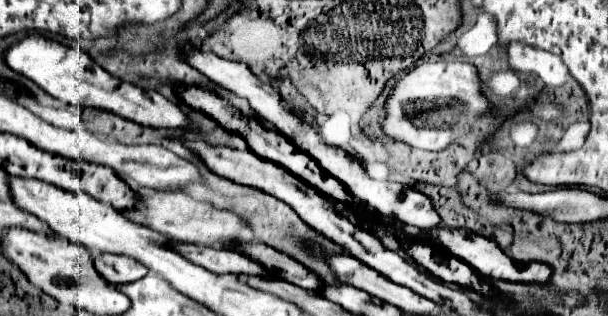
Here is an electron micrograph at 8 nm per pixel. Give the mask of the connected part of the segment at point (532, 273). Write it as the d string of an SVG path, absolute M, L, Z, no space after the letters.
M439 228L439 230L433 230L431 234L429 232L421 234L421 238L433 242L435 246L439 246L439 248L451 252L453 256L457 256L459 260L467 262L473 270L477 270L485 278L499 278L499 280L509 280L509 282L527 282L527 284L541 284L541 286L549 286L551 284L551 272L553 270L547 264L539 264L539 262L521 264L521 262L515 262L507 254L503 254L501 248L493 240L477 236L477 234L469 232L469 230Z

